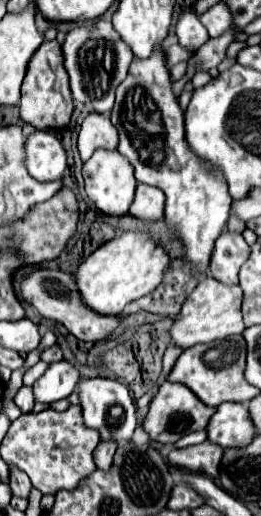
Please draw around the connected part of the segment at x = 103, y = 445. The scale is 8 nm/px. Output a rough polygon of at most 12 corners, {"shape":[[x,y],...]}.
{"shape":[[99,442],[95,448],[95,466],[109,470],[117,444]]}

